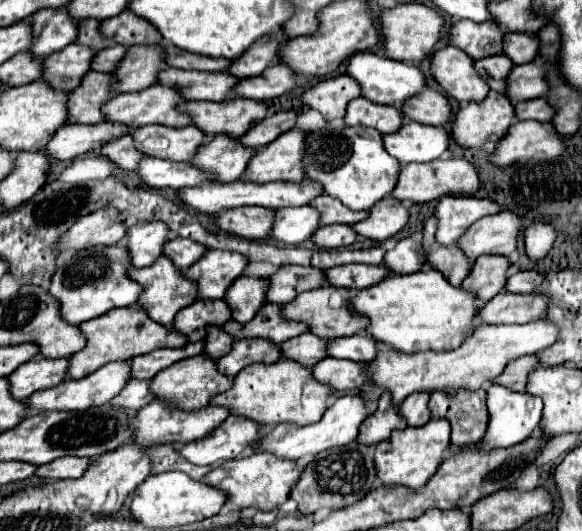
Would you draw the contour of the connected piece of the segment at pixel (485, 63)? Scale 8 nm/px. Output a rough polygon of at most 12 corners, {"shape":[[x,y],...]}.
{"shape":[[507,55],[475,61],[493,91],[505,91],[513,67]]}

